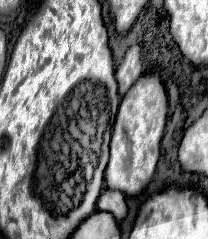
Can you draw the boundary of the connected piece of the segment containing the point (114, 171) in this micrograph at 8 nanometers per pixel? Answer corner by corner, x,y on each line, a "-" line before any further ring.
145,74
129,92
123,96
117,118
113,124
113,136
109,146
109,164
105,170
105,184
111,190
125,192
127,196
137,196
153,178
159,160
159,144
163,138
167,122
167,92
161,78
155,74

